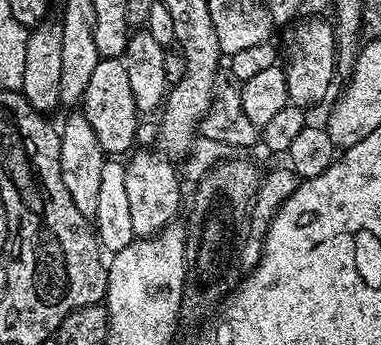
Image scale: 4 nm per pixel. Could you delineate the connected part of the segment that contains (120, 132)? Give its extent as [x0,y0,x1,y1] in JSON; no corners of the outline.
[83,58,139,158]

